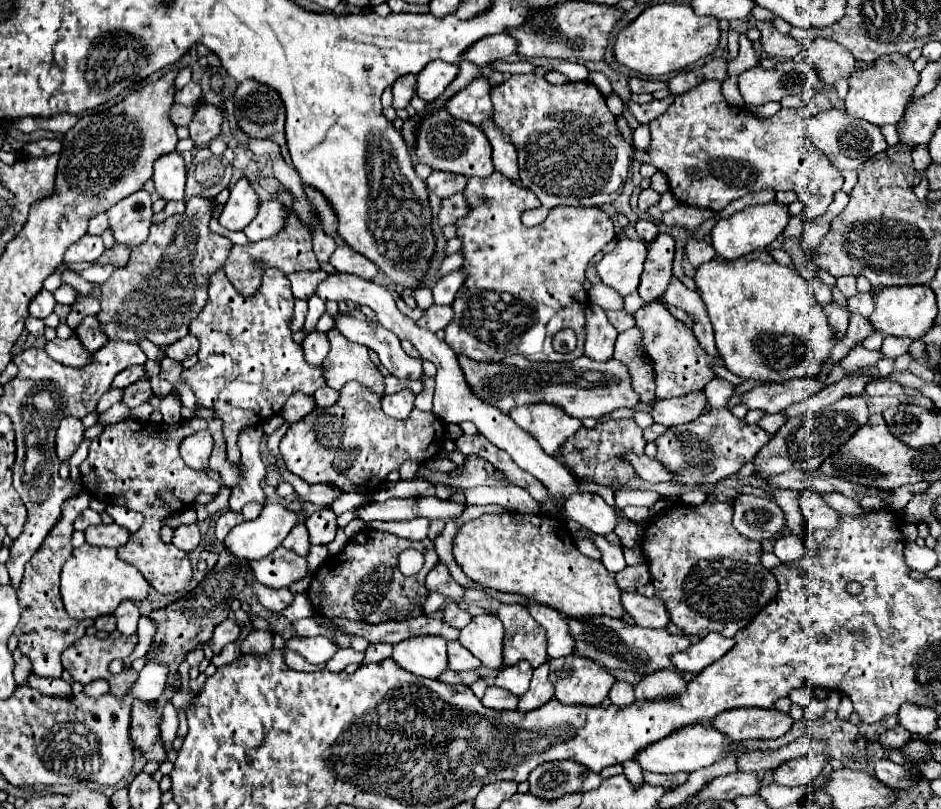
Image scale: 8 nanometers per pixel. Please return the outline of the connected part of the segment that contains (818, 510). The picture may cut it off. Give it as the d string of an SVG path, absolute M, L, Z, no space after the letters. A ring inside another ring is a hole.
M812 489L802 491L800 507L804 511L804 519L806 519L806 525L810 529L816 529L816 527L822 527L822 529L838 527L838 521L840 521L838 511L834 511L832 507L828 507L820 499L820 493L818 491L812 491Z

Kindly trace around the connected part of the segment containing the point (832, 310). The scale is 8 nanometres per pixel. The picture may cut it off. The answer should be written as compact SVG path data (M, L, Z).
M830 303L828 307L824 307L824 313L828 317L830 327L836 331L836 339L846 335L846 327L848 327L848 313L844 309L840 309L836 303Z

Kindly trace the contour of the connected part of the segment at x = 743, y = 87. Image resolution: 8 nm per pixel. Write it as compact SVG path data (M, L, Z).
M780 61L776 69L752 67L738 75L740 95L746 105L764 105L768 101L780 101L786 95L800 95L808 89L822 91L826 83L820 83L816 67L808 67L806 61Z

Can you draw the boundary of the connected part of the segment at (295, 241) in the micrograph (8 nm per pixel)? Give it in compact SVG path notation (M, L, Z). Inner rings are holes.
M284 187L278 189L278 201L284 203L284 207L288 207L288 223L284 225L284 231L278 231L276 235L256 241L256 243L248 241L246 245L234 245L226 263L224 263L226 277L232 281L236 291L240 291L240 295L244 295L244 297L254 295L260 289L260 279L268 267L276 267L276 269L284 271L286 275L294 273L294 271L316 271L318 269L318 259L312 251L314 229L308 227L292 211L292 195L288 195L288 191L284 191ZM260 263L262 263L262 267L260 267Z

